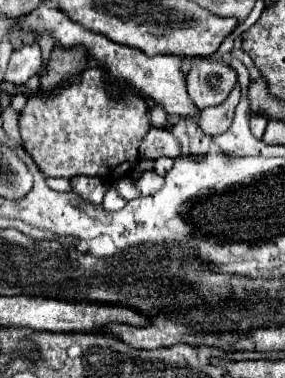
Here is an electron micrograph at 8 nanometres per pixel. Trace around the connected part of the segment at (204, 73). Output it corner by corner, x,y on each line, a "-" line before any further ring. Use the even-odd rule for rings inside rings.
199,59
187,75
187,91
199,109
207,109
223,103
235,81
237,73
225,61
211,63
207,59

